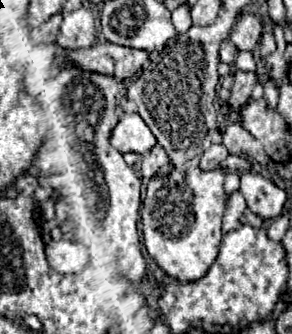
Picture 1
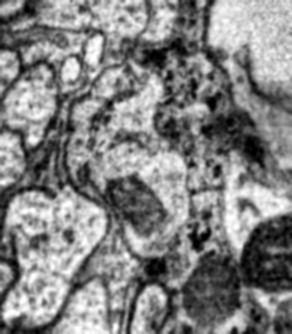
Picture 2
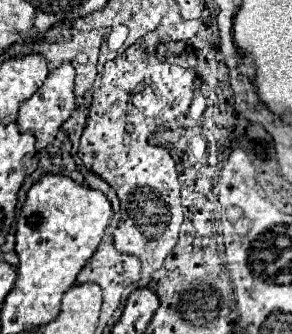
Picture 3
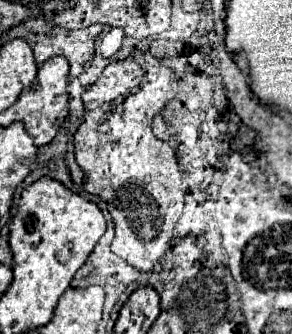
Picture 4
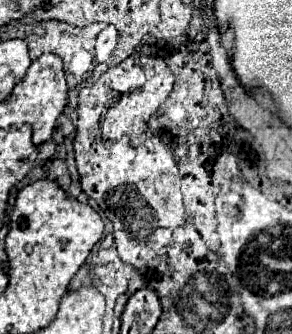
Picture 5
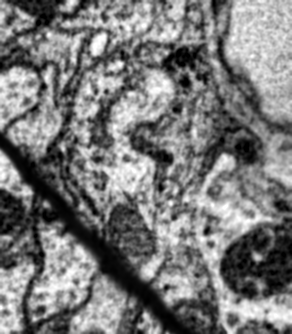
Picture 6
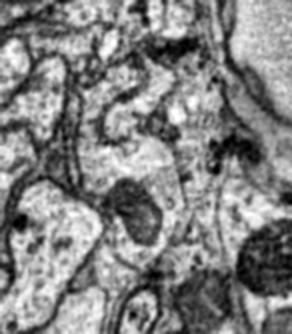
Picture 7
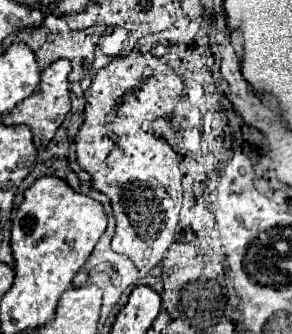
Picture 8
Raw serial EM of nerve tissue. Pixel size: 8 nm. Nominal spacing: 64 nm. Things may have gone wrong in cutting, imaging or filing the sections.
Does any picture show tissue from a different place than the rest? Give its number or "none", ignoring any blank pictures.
1

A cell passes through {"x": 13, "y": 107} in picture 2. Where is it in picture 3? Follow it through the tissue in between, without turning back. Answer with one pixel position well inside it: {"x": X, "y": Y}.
{"x": 54, "y": 103}

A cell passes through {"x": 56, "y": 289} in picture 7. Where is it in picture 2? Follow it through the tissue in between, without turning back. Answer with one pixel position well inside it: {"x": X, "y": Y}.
{"x": 56, "y": 229}

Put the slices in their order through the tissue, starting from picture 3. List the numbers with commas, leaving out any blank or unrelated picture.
3, 6, 8, 4, 7, 5, 2

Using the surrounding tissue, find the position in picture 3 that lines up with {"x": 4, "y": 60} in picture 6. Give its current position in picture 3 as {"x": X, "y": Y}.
{"x": 6, "y": 47}

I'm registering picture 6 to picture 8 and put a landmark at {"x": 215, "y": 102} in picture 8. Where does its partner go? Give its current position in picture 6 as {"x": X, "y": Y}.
{"x": 202, "y": 102}

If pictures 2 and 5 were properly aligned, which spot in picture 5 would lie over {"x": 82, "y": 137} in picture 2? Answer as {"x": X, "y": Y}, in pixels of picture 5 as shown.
{"x": 90, "y": 130}

